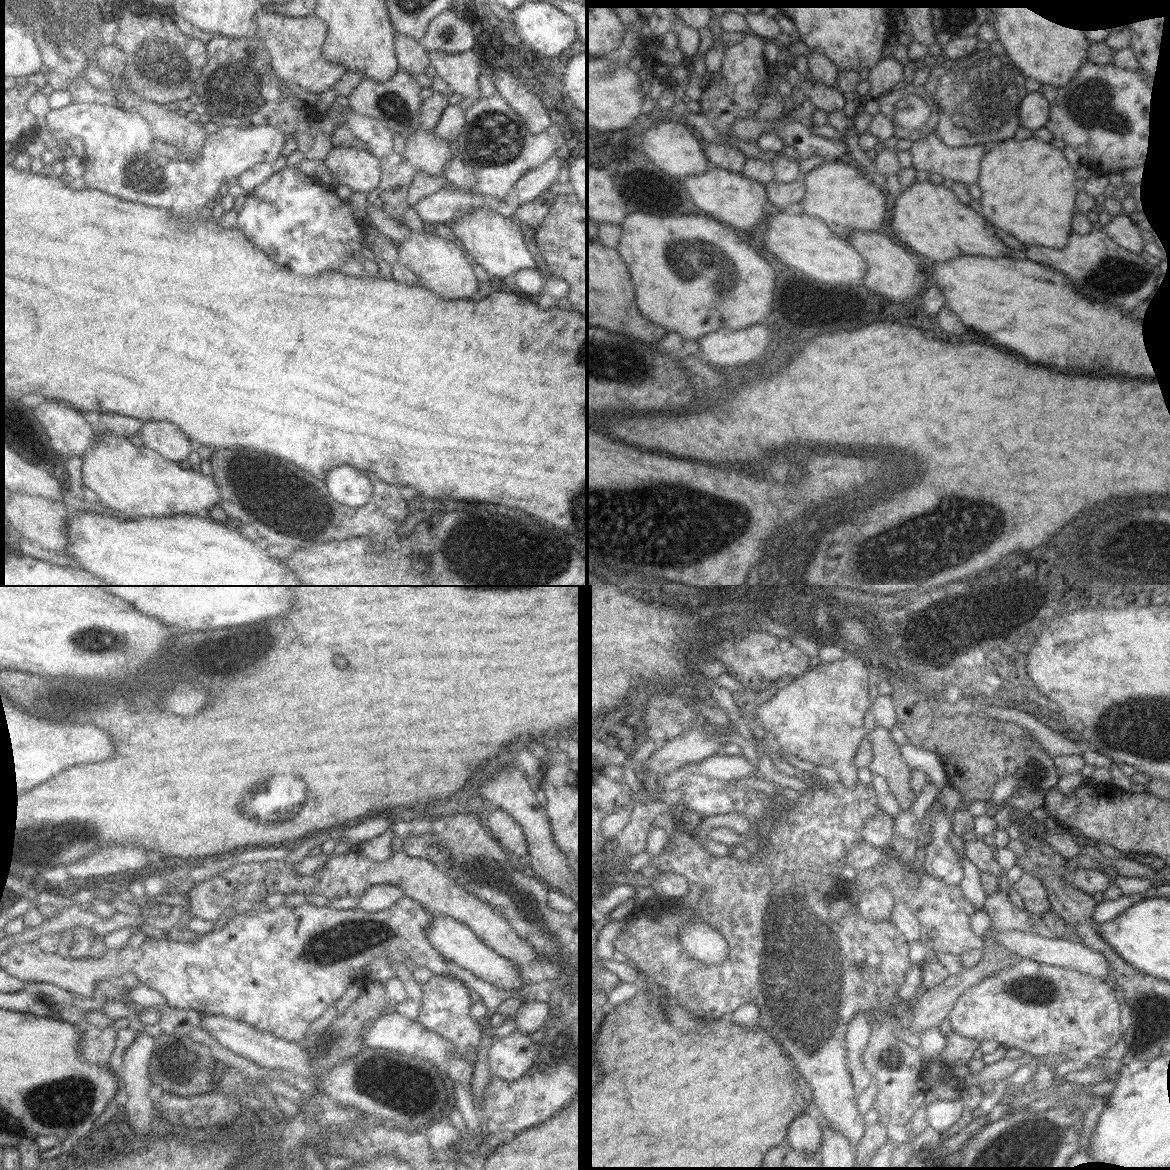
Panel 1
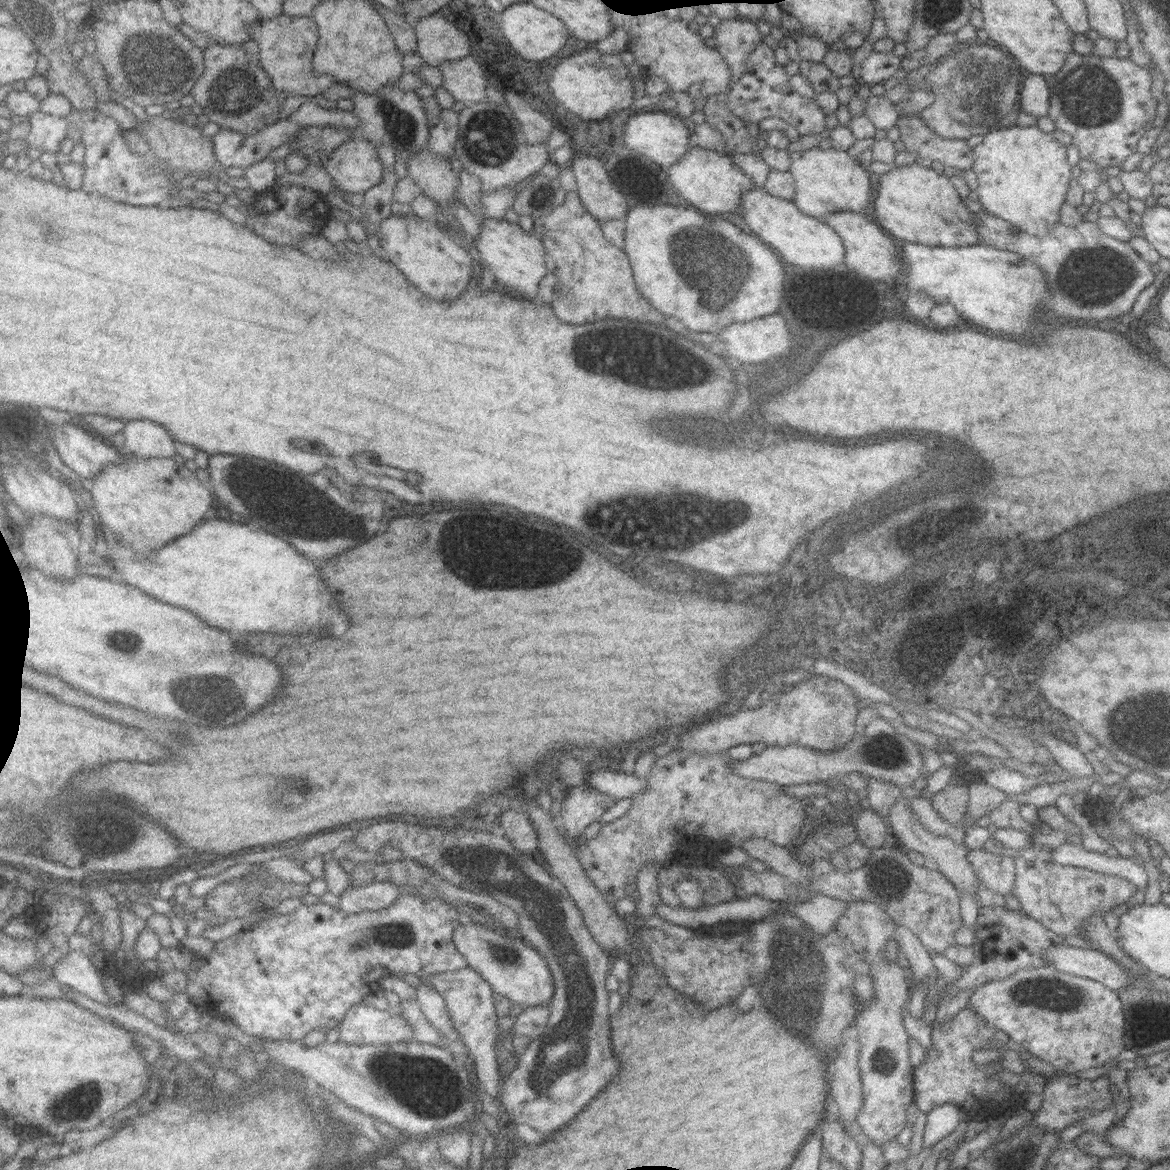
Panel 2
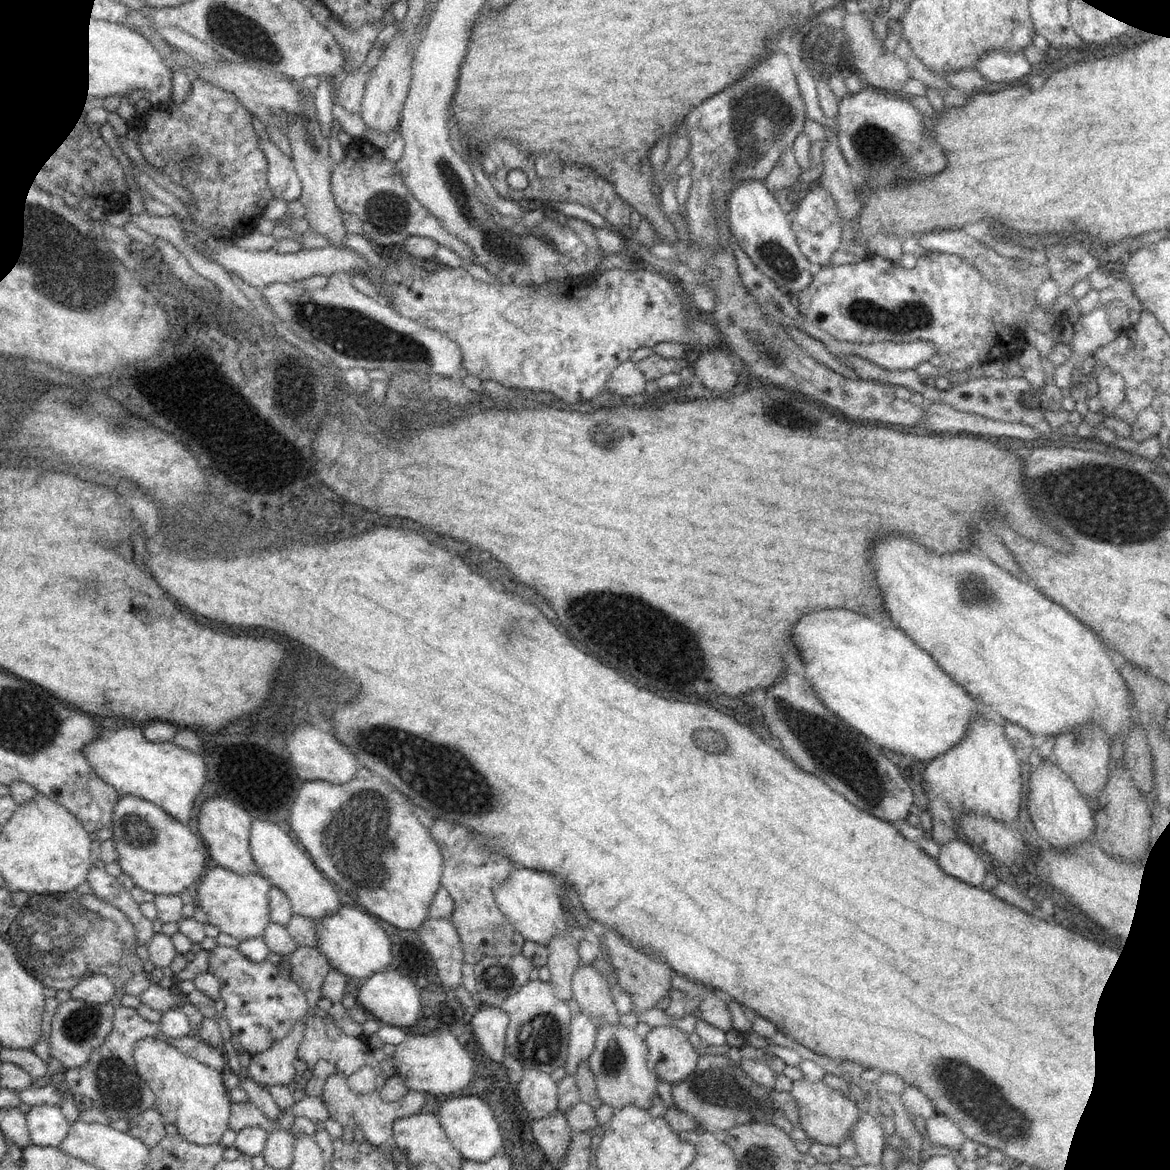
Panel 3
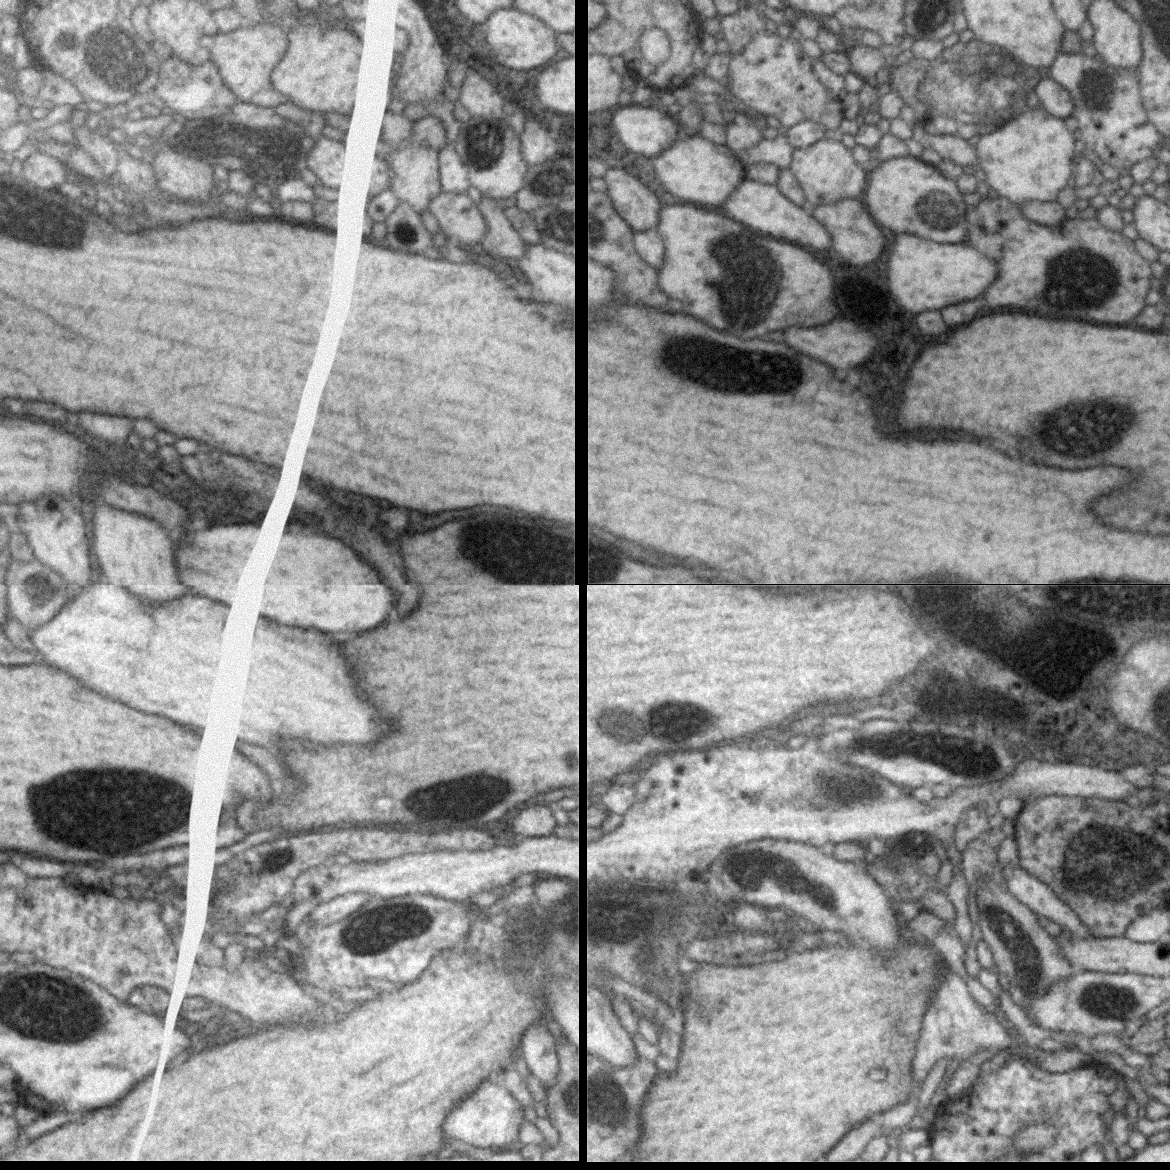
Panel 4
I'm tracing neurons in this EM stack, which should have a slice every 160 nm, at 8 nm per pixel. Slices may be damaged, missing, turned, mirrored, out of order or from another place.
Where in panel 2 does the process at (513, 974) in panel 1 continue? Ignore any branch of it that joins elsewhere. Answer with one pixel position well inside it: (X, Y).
(512, 968)

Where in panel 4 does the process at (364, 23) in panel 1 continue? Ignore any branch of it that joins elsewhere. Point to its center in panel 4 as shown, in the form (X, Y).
(323, 73)

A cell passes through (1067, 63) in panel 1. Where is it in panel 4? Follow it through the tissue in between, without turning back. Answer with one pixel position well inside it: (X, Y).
(1004, 9)

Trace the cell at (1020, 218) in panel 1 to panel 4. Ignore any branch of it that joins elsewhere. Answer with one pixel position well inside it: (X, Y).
(1031, 159)

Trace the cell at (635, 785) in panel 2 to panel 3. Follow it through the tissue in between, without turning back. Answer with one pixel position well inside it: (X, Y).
(626, 379)

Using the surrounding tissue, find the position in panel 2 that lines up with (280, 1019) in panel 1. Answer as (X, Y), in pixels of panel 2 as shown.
(288, 1017)

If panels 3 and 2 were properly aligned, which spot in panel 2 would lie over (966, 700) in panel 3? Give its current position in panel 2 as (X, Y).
(187, 594)

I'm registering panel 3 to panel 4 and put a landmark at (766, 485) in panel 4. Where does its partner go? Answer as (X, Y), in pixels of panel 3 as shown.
(399, 632)

